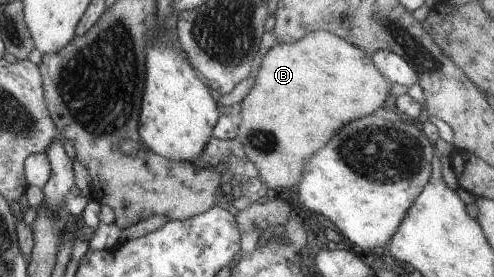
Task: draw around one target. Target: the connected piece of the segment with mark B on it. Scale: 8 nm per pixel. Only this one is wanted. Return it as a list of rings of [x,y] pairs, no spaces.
[[[318,30],[310,32],[307,36],[292,43],[276,42],[276,44],[264,54],[260,66],[258,66],[258,72],[256,72],[256,76],[254,76],[252,88],[248,90],[248,94],[242,98],[242,101],[234,107],[234,114],[238,121],[237,136],[234,140],[242,146],[246,160],[256,167],[258,171],[258,182],[261,182],[266,188],[276,192],[281,191],[283,188],[288,189],[295,186],[300,181],[303,165],[307,158],[323,145],[326,145],[327,141],[334,135],[334,132],[338,131],[338,128],[341,128],[344,124],[358,119],[359,117],[375,114],[375,110],[378,107],[386,105],[385,100],[388,96],[390,84],[392,83],[384,79],[373,68],[370,56],[366,56],[361,49],[355,48],[353,45],[348,44],[348,41],[340,39],[330,32]]]

